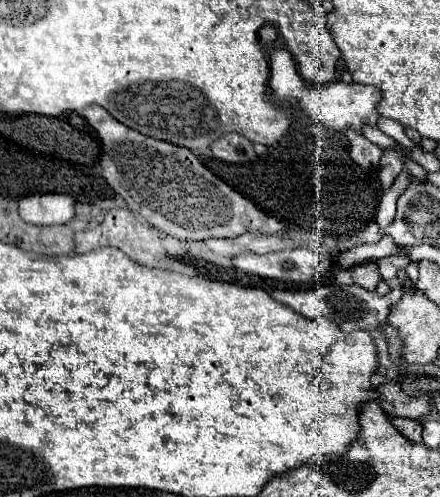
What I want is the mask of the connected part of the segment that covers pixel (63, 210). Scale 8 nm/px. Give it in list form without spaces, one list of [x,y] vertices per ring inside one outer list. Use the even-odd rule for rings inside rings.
[[[44,193],[20,199],[20,217],[32,225],[64,225],[76,215],[76,201],[70,195]]]

